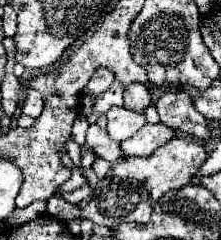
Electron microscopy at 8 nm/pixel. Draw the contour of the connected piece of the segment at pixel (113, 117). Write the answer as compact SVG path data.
M112 106L112 108L108 110L106 118L108 118L106 132L108 132L108 136L110 136L114 142L128 140L130 136L134 136L134 134L146 124L144 114L130 112L130 110L118 108L118 106Z

